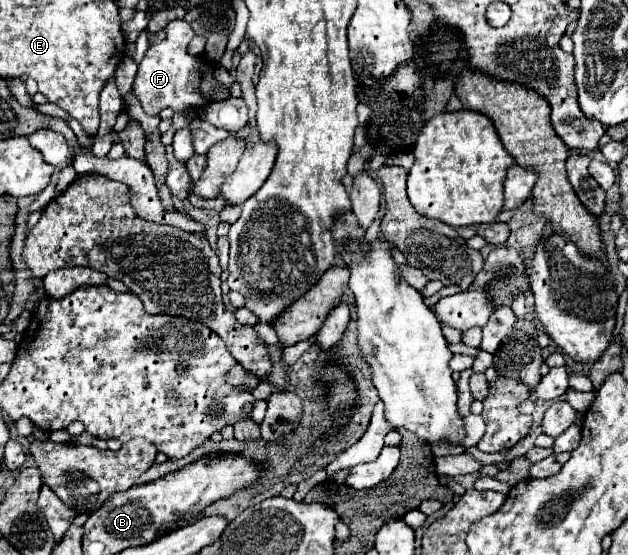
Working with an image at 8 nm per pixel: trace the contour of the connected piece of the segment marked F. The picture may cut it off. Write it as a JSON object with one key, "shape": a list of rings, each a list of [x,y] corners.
{"shape":[[[172,20],[164,28],[166,38],[158,44],[152,44],[144,56],[144,60],[138,64],[138,74],[132,84],[134,96],[140,100],[140,106],[146,114],[154,116],[164,108],[172,108],[174,112],[182,114],[188,110],[200,110],[196,104],[204,98],[206,102],[212,102],[216,94],[224,92],[224,88],[218,84],[214,76],[214,66],[202,56],[188,54],[188,44],[194,36],[194,30],[186,20]]]}

